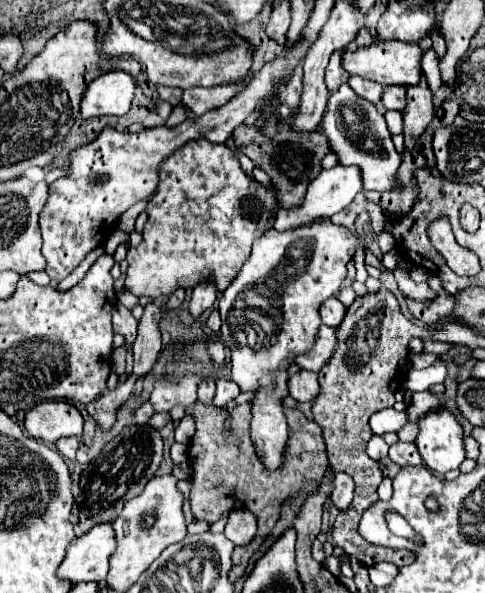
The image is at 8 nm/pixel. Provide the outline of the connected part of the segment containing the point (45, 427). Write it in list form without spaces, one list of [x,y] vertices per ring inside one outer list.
[[[44,402],[26,412],[24,428],[32,438],[54,444],[66,436],[82,436],[84,418],[70,402]]]

